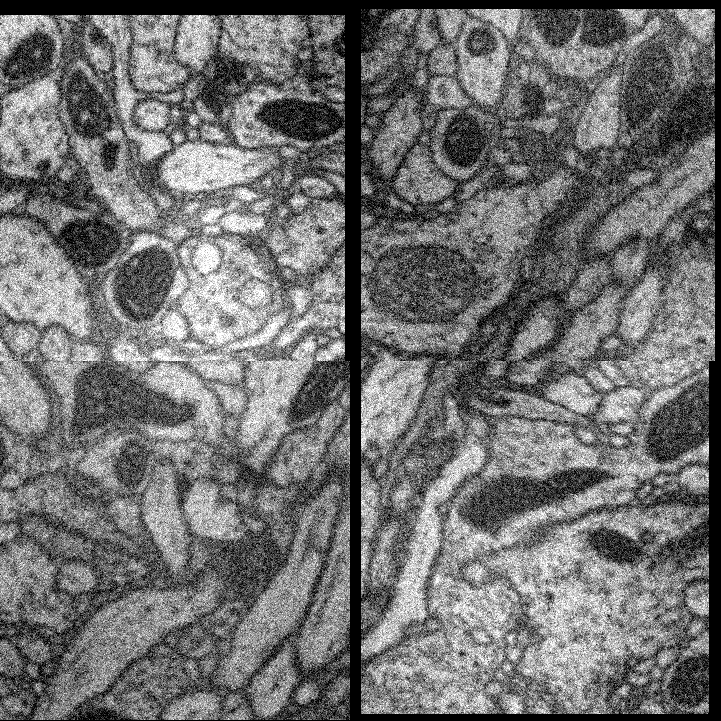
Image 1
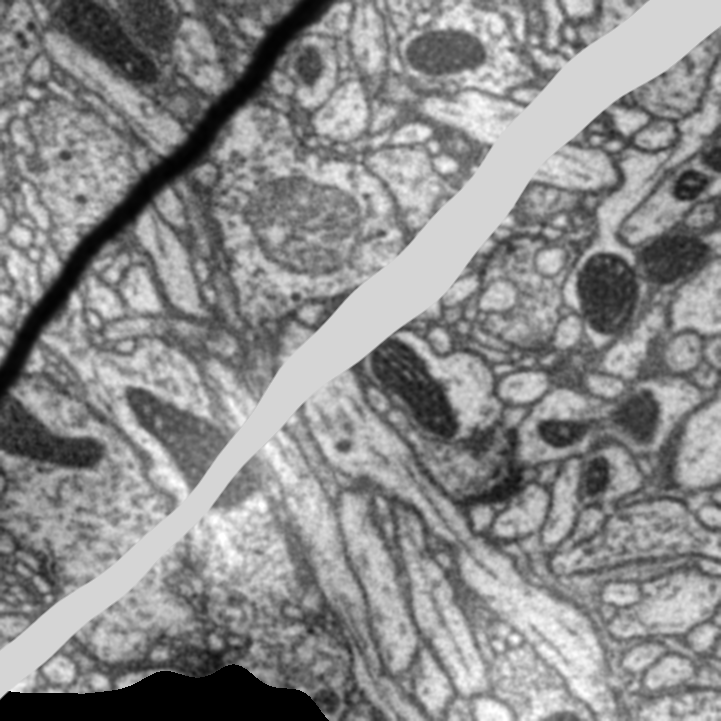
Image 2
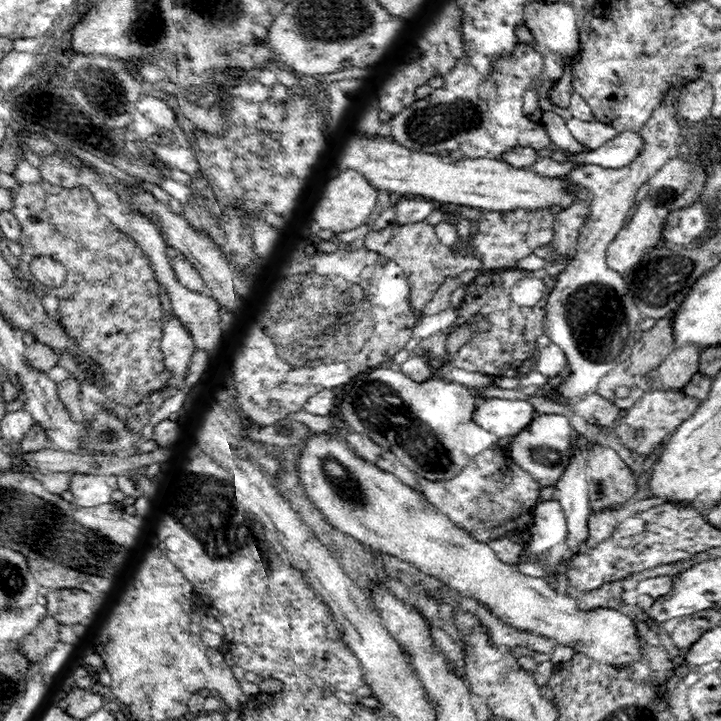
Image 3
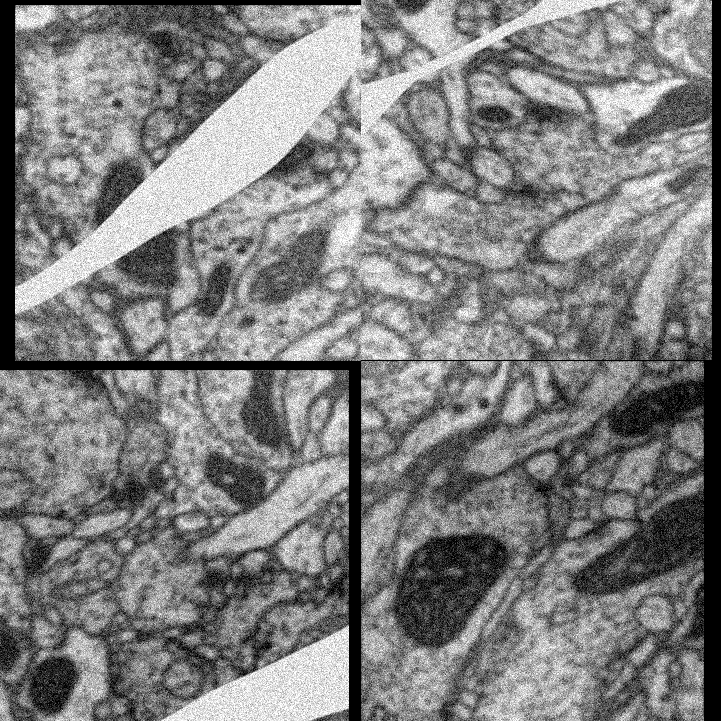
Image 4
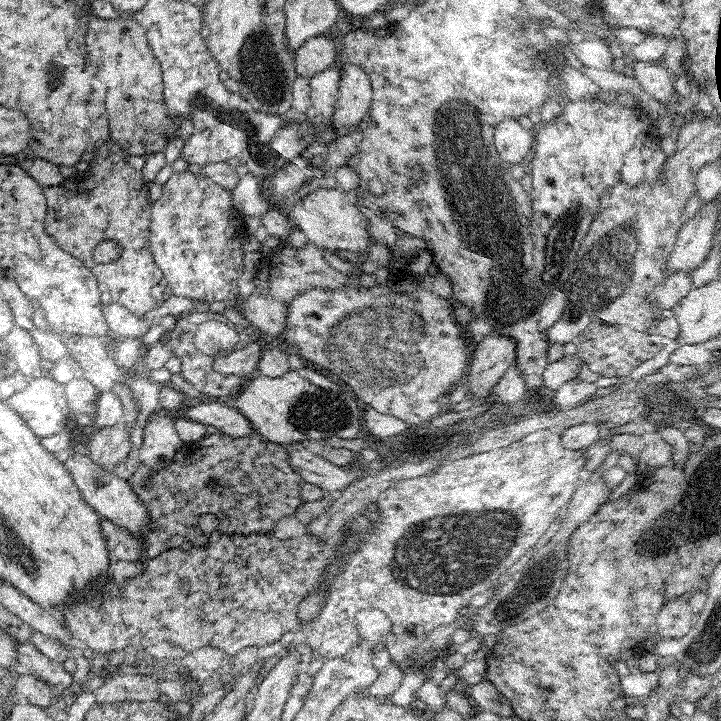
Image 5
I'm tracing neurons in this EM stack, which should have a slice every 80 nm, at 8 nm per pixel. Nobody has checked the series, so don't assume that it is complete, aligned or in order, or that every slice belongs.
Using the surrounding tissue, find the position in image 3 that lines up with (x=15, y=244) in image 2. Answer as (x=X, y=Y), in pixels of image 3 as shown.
(x=33, y=365)

